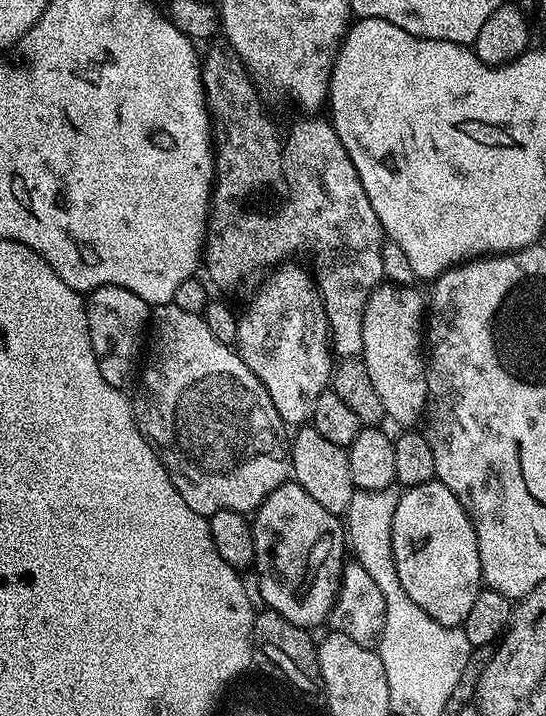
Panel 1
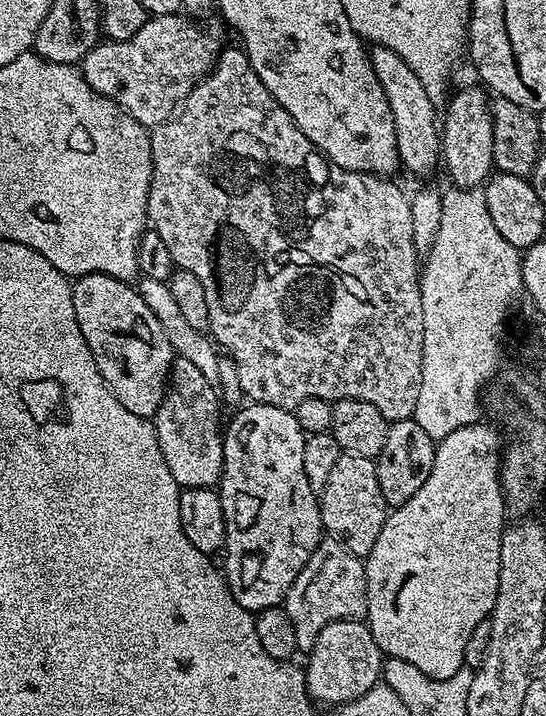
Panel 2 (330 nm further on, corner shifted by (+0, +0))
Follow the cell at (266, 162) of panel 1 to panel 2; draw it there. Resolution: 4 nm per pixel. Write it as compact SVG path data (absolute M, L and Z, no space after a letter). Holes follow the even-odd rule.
M225 47L216 58L211 72L186 94L172 117L151 129L152 177L148 195L148 224L157 232L170 249L176 268L190 270L190 274L202 282L206 290L206 306L210 306L211 339L237 363L242 390L249 401L257 405L278 406L294 410L305 398L345 400L358 398L378 406L389 422L411 420L415 414L422 383L423 314L420 293L421 265L414 246L414 218L410 218L412 202L392 178L381 178L371 172L351 172L333 164L323 152L319 152L298 130L294 118L273 98L270 90L262 86L262 78L254 74L250 58L243 47ZM360 196L360 224L307 224L308 219L324 220L328 212L324 208L296 208L299 200L356 200Z

